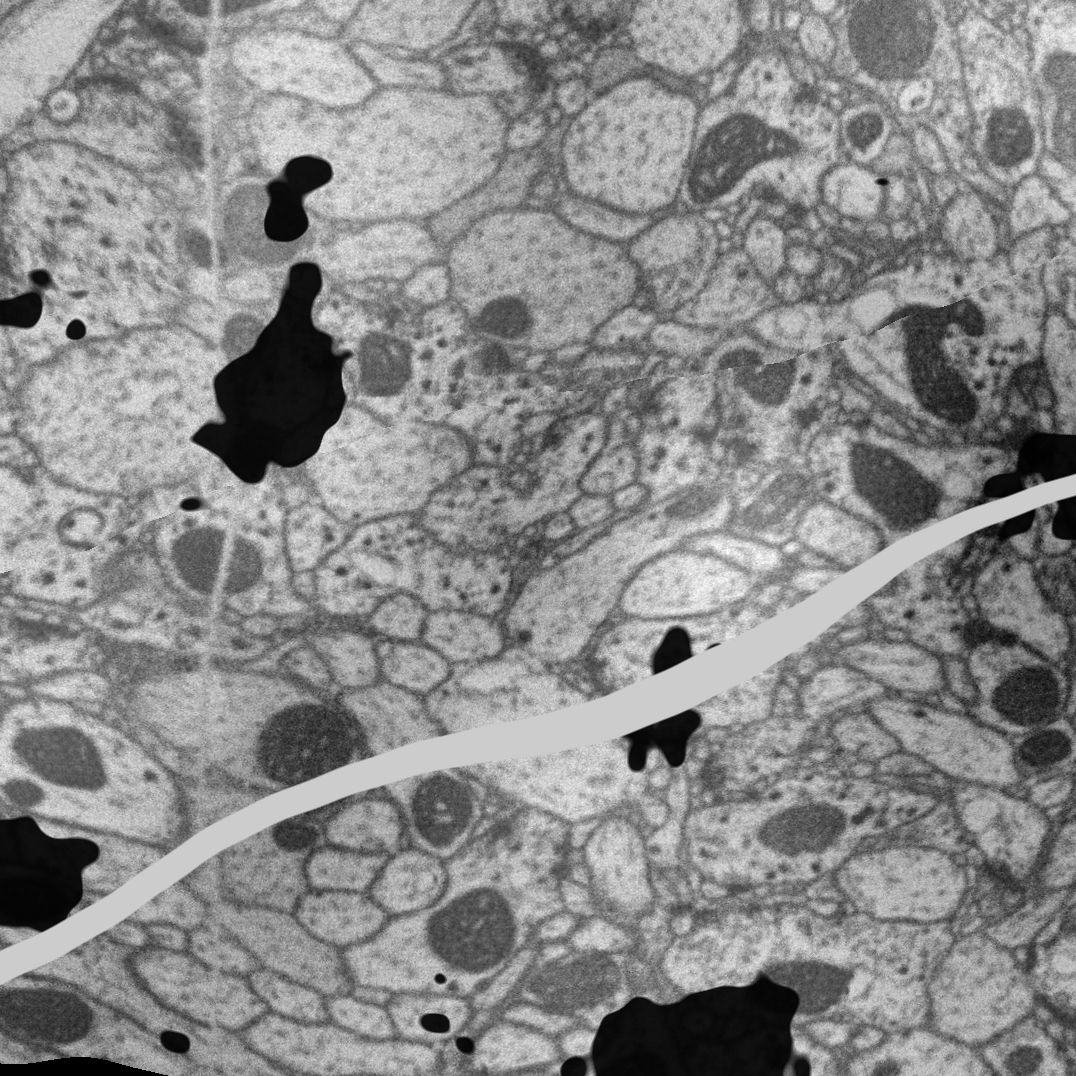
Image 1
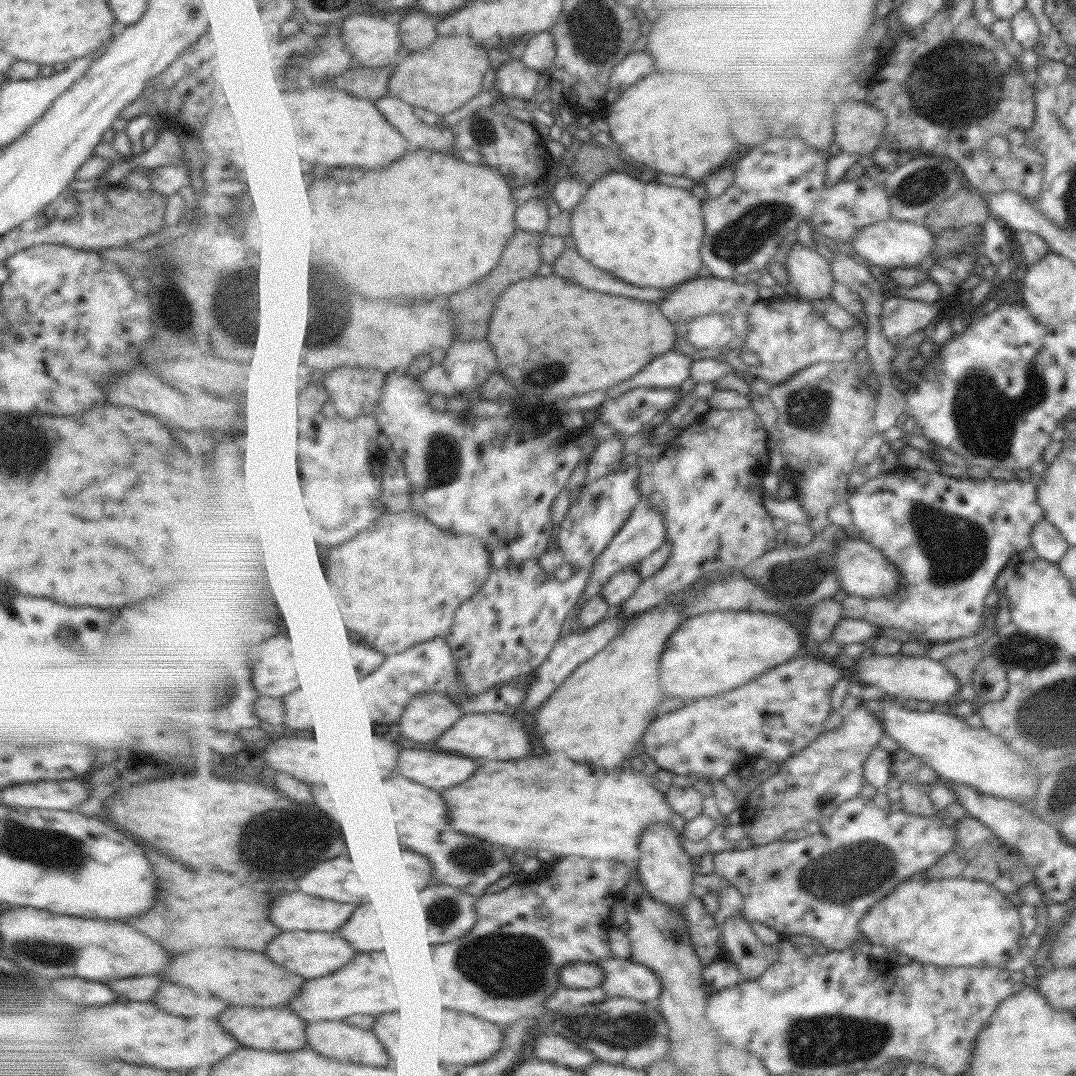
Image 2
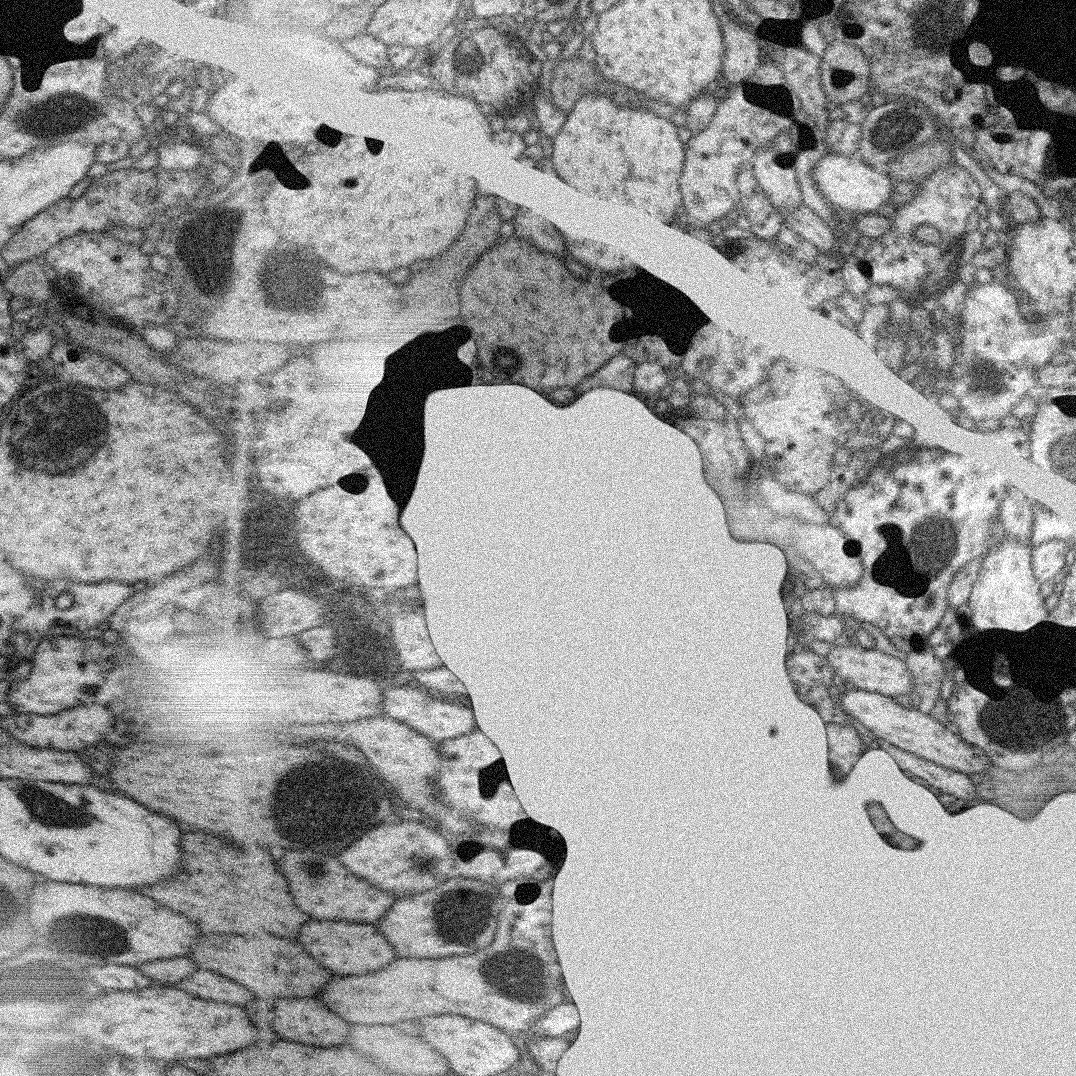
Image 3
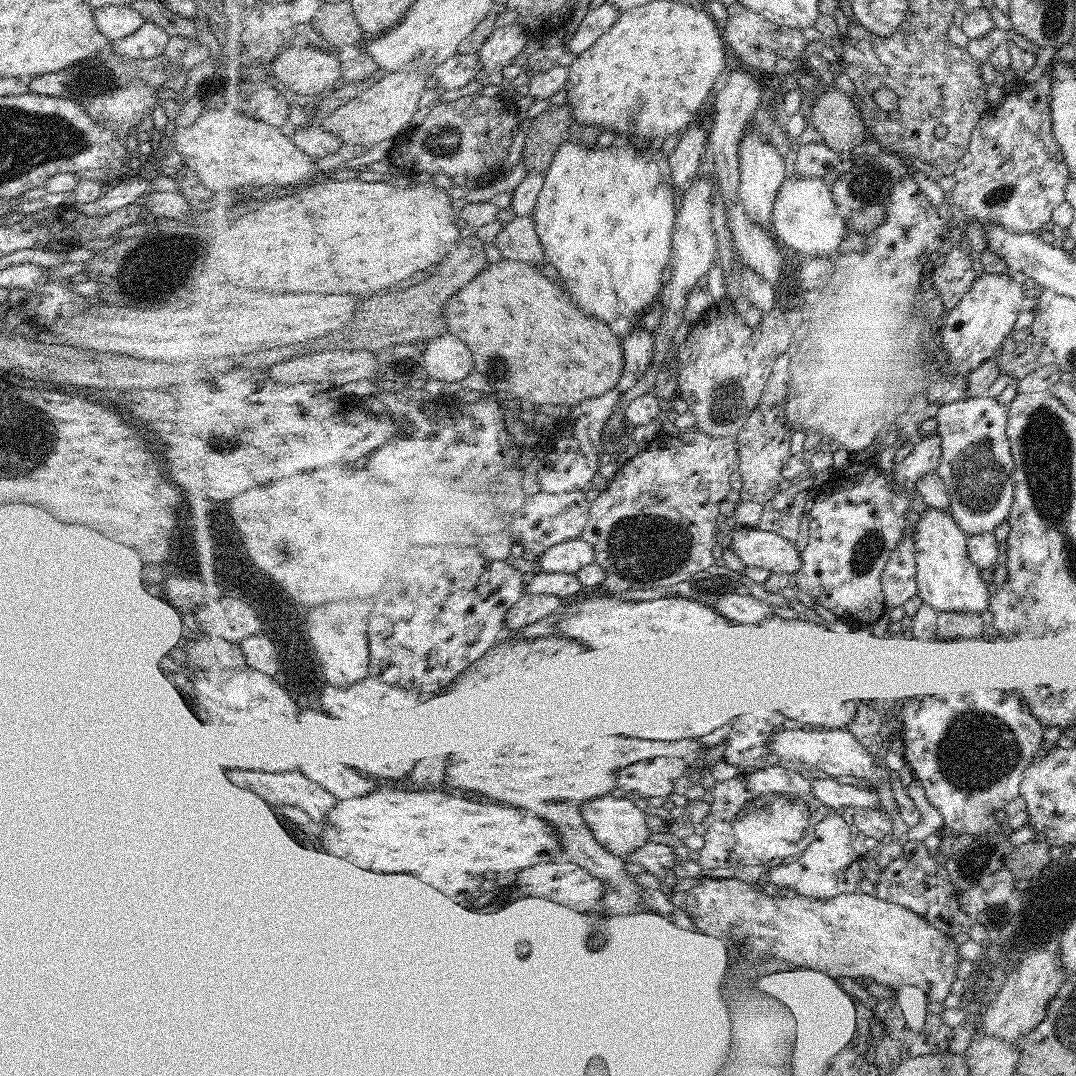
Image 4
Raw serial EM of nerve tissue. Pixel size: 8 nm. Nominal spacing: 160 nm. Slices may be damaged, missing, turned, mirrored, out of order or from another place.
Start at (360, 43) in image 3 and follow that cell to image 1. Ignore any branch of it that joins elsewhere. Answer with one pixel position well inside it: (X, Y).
(391, 72)

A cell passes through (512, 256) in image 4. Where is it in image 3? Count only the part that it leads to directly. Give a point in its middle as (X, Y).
(534, 220)

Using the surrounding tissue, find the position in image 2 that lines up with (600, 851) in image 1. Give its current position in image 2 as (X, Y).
(656, 897)

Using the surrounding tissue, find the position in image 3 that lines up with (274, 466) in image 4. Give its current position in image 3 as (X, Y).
(317, 469)

